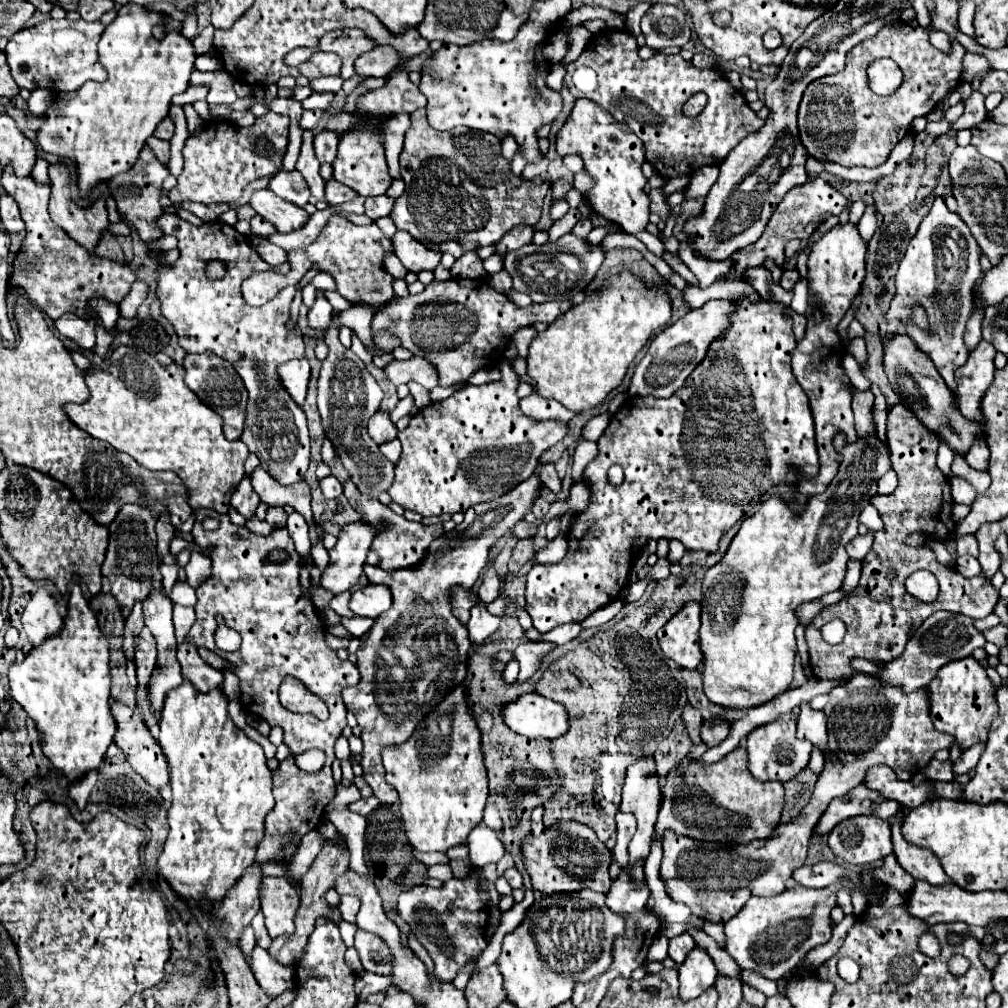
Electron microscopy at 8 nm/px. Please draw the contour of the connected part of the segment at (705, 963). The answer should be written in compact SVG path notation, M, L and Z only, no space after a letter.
M696 945L686 961L680 965L680 997L684 1001L696 999L702 991L714 985L718 977L716 965L704 947Z

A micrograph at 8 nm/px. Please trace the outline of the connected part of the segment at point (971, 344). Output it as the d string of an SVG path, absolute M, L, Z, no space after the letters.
M976 307L974 313L970 315L968 323L966 323L966 333L964 333L964 343L968 345L968 349L972 351L976 347L976 343L980 343L982 335L980 335L980 323L984 317L984 307Z

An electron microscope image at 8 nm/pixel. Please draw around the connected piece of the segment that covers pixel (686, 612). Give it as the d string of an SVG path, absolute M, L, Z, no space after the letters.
M688 603L658 631L662 653L682 669L698 669L704 661L698 629L700 603Z

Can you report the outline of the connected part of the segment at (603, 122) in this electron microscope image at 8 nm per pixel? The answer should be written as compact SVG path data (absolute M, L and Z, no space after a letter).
M584 97L576 99L572 113L556 133L556 153L560 157L568 153L576 153L582 157L584 171L594 181L594 187L586 195L586 203L594 213L620 225L626 233L638 237L652 253L662 257L664 243L646 231L650 215L650 199L644 191L644 185L648 181L642 173L642 165L646 161L644 145L632 131L628 131L624 123L618 123L604 107L600 105L582 107L582 105L592 105L592 101Z

